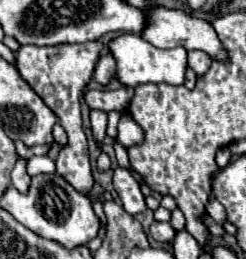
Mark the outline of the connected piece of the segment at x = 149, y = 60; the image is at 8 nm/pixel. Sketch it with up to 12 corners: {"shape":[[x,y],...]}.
{"shape":[[138,34],[108,42],[122,86],[182,84],[186,50]]}

